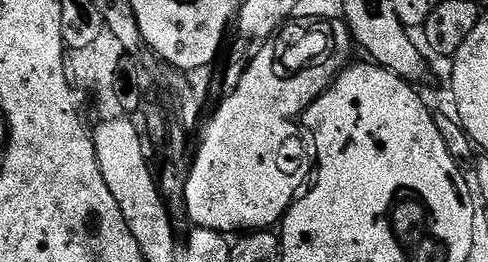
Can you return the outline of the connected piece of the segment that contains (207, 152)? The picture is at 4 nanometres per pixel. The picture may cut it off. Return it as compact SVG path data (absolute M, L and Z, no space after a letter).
M344 20L289 23L272 40L262 44L258 57L250 63L239 87L220 102L221 106L209 118L206 116L200 126L201 142L197 145L197 154L192 154L185 177L187 211L196 228L213 229L226 235L267 229L268 223L288 205L289 197L304 179L307 168L305 148L292 137L291 127L284 122L284 117L316 97L341 65L354 60L353 49L353 34Z

